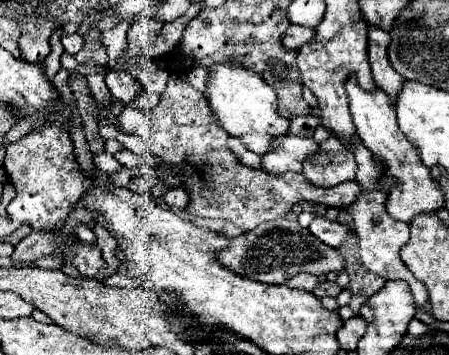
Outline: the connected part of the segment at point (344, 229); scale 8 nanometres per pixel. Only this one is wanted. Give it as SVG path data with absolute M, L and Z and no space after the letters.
M315 217L309 225L309 231L319 239L323 241L325 245L333 247L333 249L341 249L341 245L345 243L345 239L351 233L351 227L347 223L339 223L339 221L329 221L325 217Z

